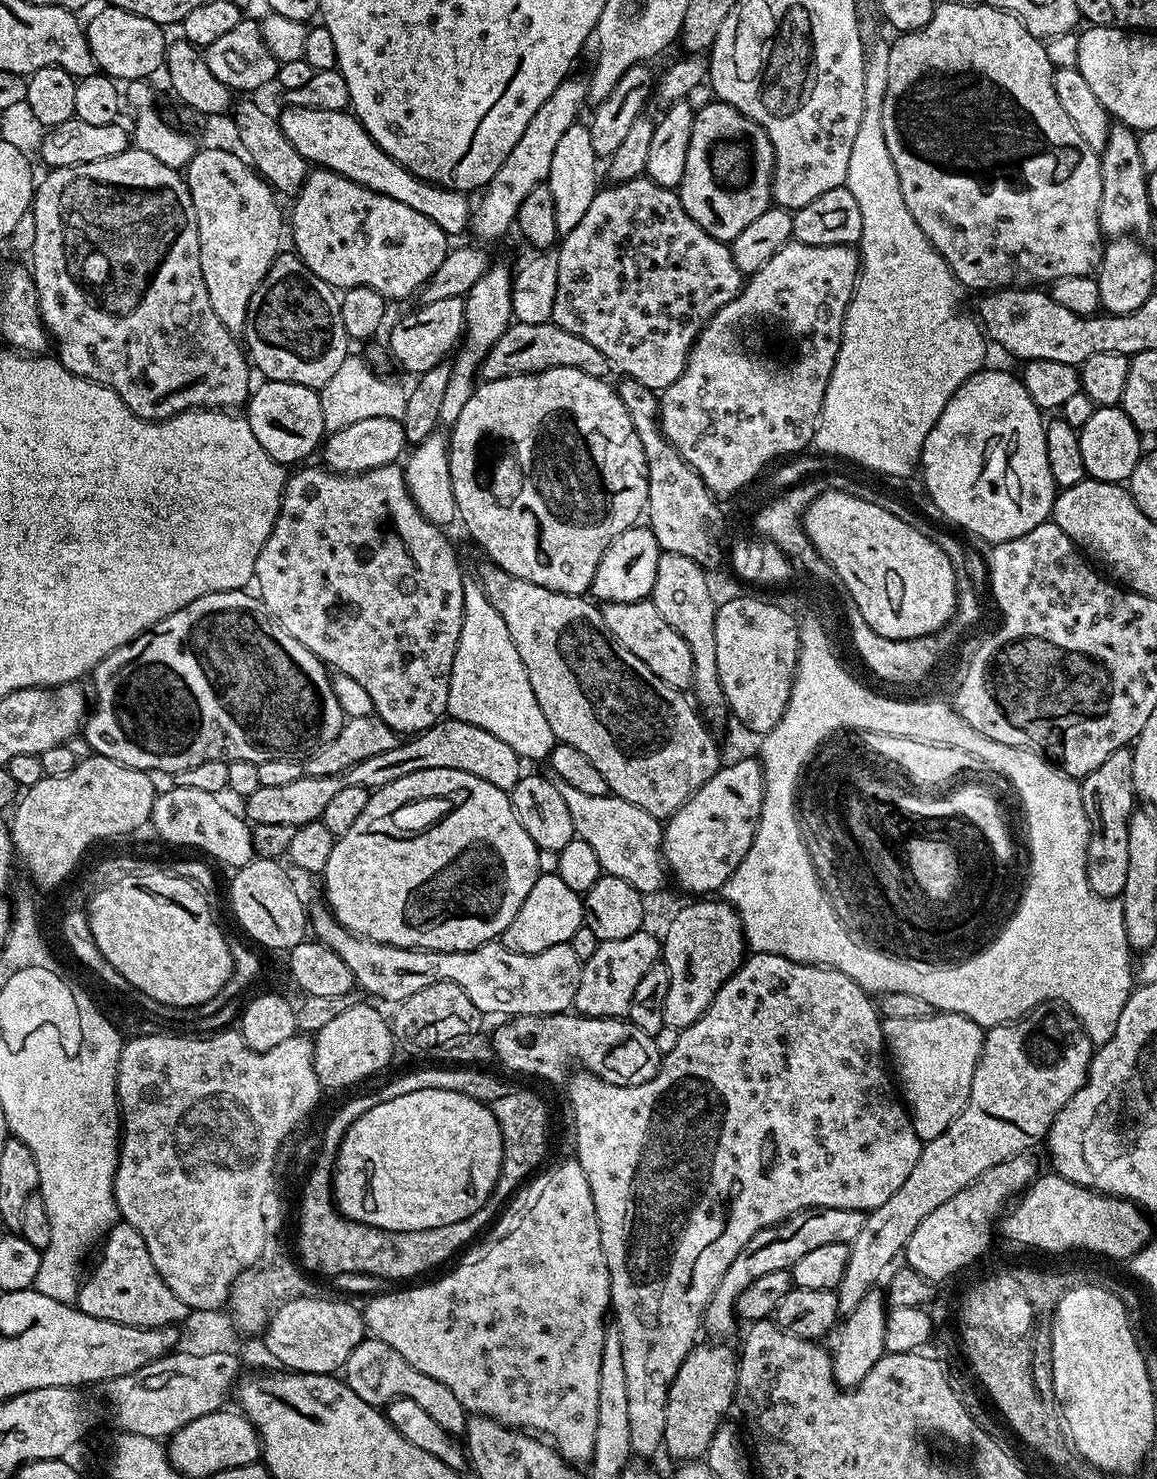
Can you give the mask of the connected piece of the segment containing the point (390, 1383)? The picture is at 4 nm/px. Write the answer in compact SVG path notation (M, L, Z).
M375 1338L358 1342L358 1346L350 1350L350 1358L346 1358L342 1376L350 1390L354 1390L354 1394L358 1394L368 1404L375 1405L380 1402L376 1400L384 1402L389 1398L405 1396L418 1402L418 1406L422 1406L422 1410L426 1410L426 1414L430 1414L430 1418L434 1418L434 1422L438 1422L438 1426L442 1426L447 1432L463 1433L466 1413L462 1402L458 1402L458 1398L454 1398L454 1394L449 1388L442 1386L438 1378L430 1378L430 1374L414 1370L414 1366L410 1366L410 1362L406 1362L406 1358L398 1354L398 1350L386 1346L386 1342Z

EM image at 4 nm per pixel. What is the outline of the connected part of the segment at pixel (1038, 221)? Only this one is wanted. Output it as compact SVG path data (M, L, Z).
M952 2L952 4L937 3L936 12L930 18L930 22L926 22L926 26L922 26L916 32L906 32L897 35L895 38L897 40L893 39L888 49L886 98L882 102L882 134L886 134L886 150L890 150L890 158L894 162L894 170L898 170L898 182L902 186L902 198L906 198L906 206L910 210L914 222L918 222L922 234L926 234L926 238L934 246L934 250L938 250L938 254L950 266L950 270L956 276L956 281L965 289L977 288L980 294L984 294L989 290L1003 290L1005 288L1023 288L1028 290L1033 286L1050 286L1058 278L1093 275L1100 267L1100 259L1104 253L1105 246L1105 241L1102 239L1100 231L1100 203L1102 202L1100 157L1094 150L1090 150L1090 146L1086 146L1086 141L1079 136L1078 130L1074 127L1074 122L1070 122L1070 117L1067 116L1066 110L1062 110L1062 106L1058 103L1058 94L1054 94L1054 78L1052 77L1054 69L1044 49L1045 41L1039 40L1034 34L1030 34L1030 30L1026 30L1026 26L1018 17L1011 16L1009 12L992 8L986 2L973 2L970 6L962 6L959 2Z

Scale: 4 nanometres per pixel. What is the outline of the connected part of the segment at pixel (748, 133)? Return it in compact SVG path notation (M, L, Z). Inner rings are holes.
M713 102L695 113L686 170L678 189L680 201L706 234L731 242L773 203L774 148L766 130L734 106Z

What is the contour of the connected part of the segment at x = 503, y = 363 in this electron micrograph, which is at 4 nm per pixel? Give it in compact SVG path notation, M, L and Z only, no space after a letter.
M509 323L508 328L490 346L486 358L480 364L478 376L481 381L510 378L511 376L525 376L535 372L545 372L551 368L573 368L582 370L582 374L590 374L601 378L607 377L610 365L606 354L597 350L586 338L578 338L578 334L570 334L570 330L562 330L554 323Z

